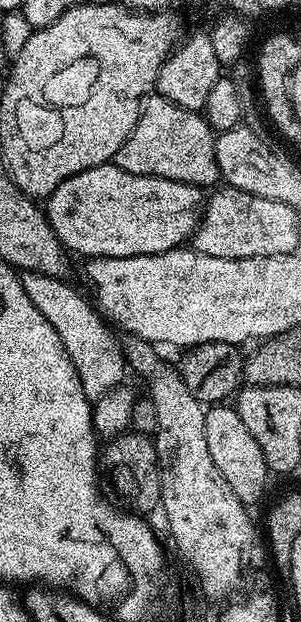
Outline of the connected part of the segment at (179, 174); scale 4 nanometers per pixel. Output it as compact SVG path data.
M152 95L143 103L143 110L125 143L117 151L114 164L137 177L160 177L186 185L208 187L220 180L215 154L215 138L203 113L177 107L169 99Z

